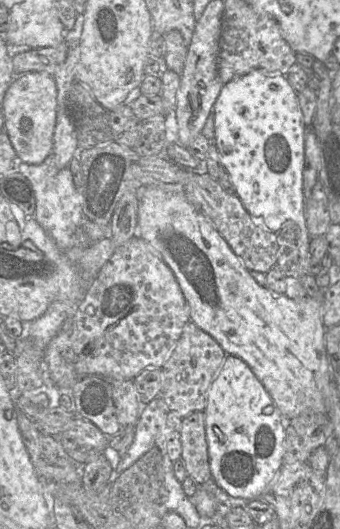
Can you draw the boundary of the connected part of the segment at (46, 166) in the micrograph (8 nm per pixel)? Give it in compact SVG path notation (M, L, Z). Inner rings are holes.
M53 154L38 165L21 162L18 172L23 174L31 183L36 199L34 218L48 233L57 247L67 251L73 246L86 246L95 242L88 242L85 235L79 230L79 223L86 218L82 211L82 196L76 189L72 173L69 168L58 169L55 166Z

